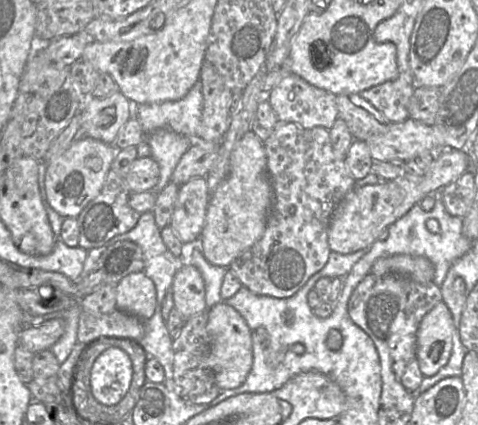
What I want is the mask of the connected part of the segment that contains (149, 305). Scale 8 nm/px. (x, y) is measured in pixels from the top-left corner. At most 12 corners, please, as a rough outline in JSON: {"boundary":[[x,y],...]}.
{"boundary":[[144,271],[115,288],[118,309],[143,321],[157,309]]}

